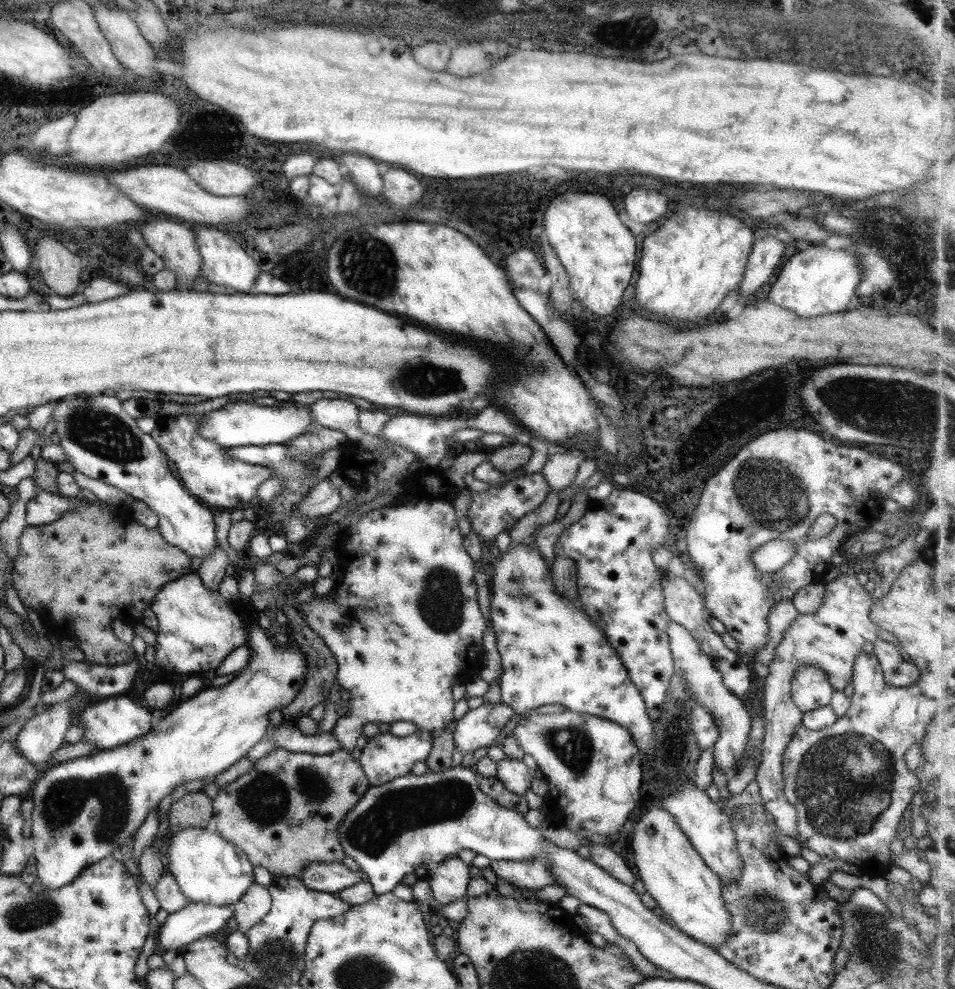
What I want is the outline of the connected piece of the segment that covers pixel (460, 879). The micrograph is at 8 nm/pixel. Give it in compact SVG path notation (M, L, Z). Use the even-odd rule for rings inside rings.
M450 856L445 861L432 866L428 875L429 885L434 899L440 905L466 898L466 888L470 878L470 867L458 858Z

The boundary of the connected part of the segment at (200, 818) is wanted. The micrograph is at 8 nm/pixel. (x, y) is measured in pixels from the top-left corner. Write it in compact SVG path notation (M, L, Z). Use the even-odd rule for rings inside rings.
M204 790L192 791L174 801L170 808L169 834L188 827L204 828L213 818L212 798Z

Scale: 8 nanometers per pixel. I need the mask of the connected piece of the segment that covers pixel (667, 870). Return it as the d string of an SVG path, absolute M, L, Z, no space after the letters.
M652 806L640 816L632 840L634 867L645 890L671 918L680 931L718 950L732 933L732 916L722 898L723 882L704 864L700 853L692 847L688 835L682 832L676 819L664 808Z

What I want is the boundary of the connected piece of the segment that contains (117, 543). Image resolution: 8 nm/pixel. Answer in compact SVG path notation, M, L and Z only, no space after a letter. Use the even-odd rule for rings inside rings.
M82 496L76 500L79 500L77 510L68 510L52 523L23 532L18 542L18 556L13 560L12 583L25 609L36 613L58 639L78 640L79 649L86 655L85 662L103 666L127 664L140 657L131 644L122 642L114 634L113 621L127 618L131 598L136 598L138 614L144 608L151 608L154 598L166 584L194 572L196 565L182 549L168 544L158 527L148 529L132 518L125 506L112 509L97 498L90 502Z

